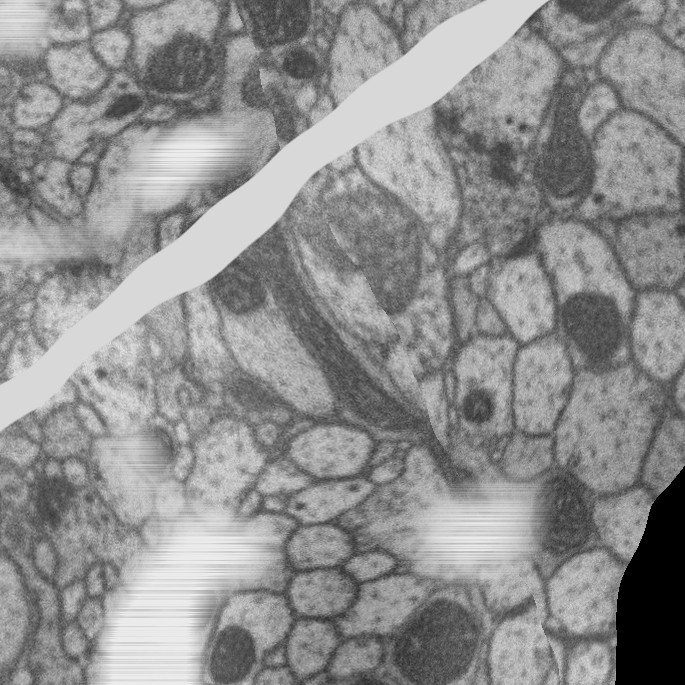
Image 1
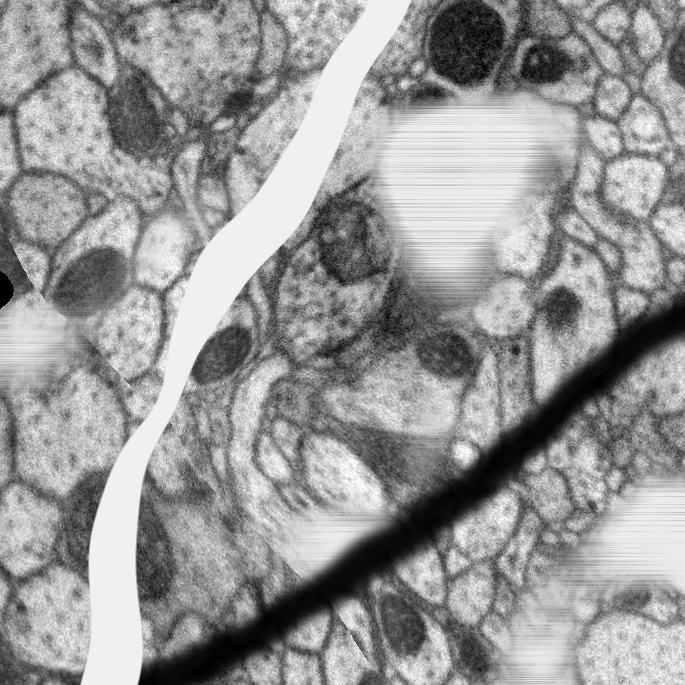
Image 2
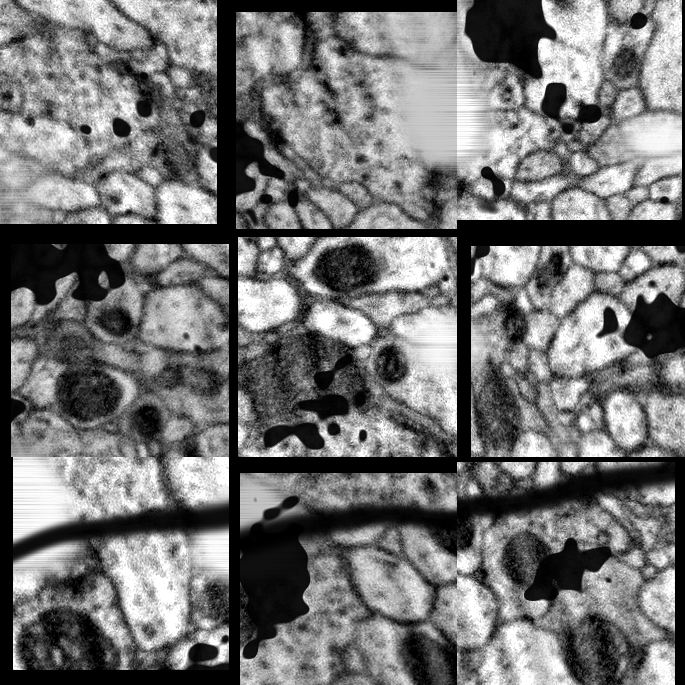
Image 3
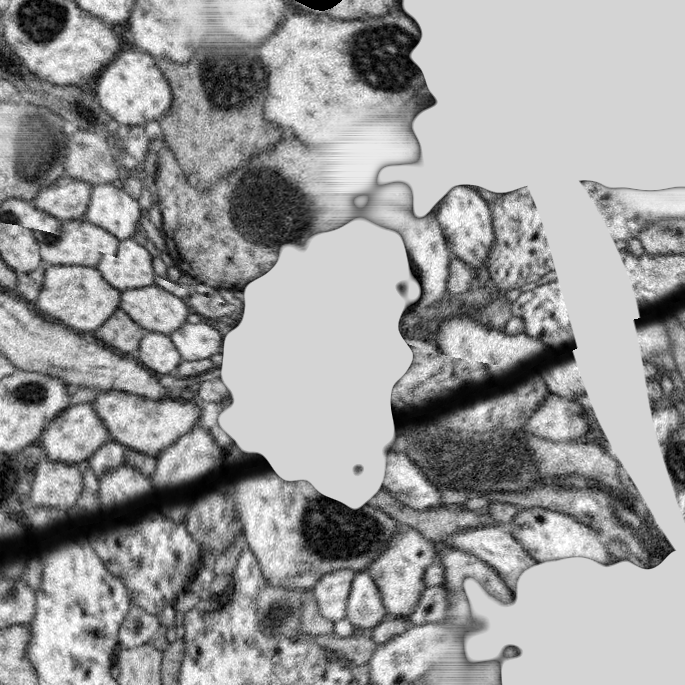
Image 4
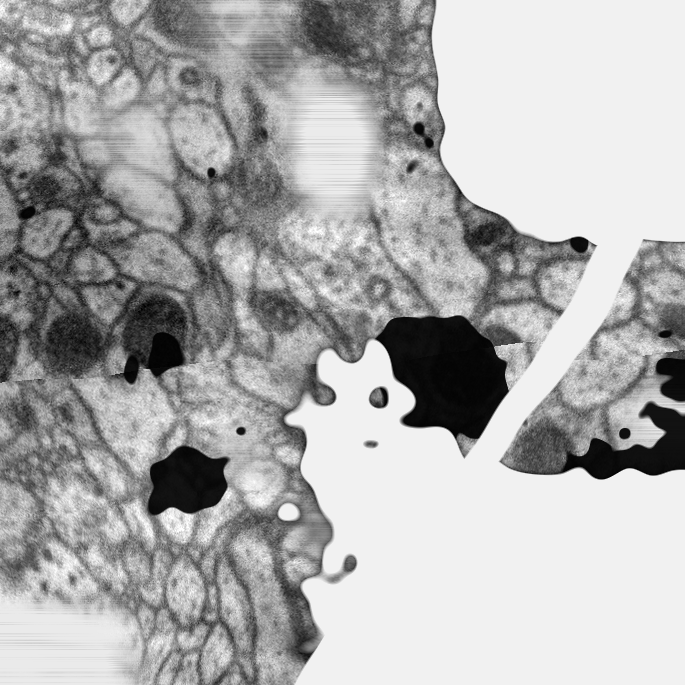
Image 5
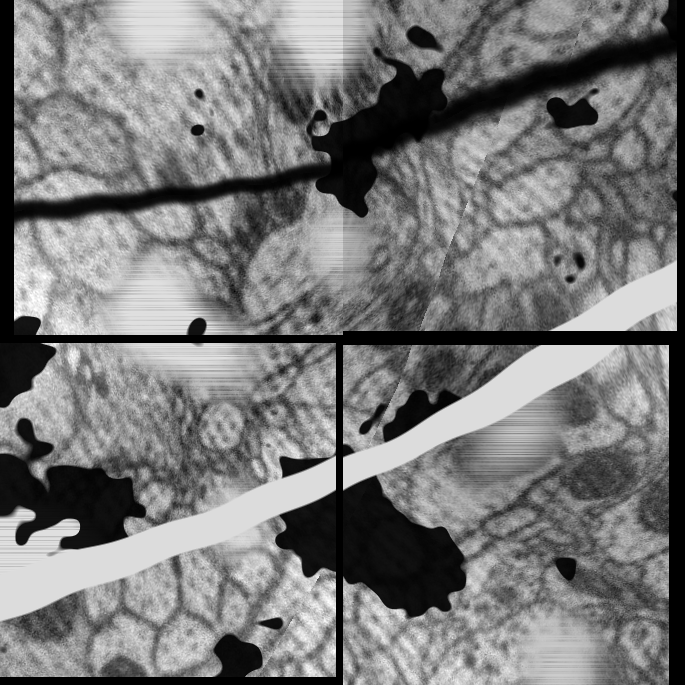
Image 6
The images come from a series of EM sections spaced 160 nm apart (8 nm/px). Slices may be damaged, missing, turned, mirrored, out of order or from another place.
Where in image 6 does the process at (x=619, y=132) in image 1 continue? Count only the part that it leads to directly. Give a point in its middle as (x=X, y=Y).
(x=176, y=77)

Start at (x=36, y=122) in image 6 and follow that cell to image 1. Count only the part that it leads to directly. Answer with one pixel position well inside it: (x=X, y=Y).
(x=655, y=250)

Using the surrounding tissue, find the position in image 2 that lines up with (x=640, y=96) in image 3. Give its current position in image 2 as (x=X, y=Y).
(x=598, y=617)

